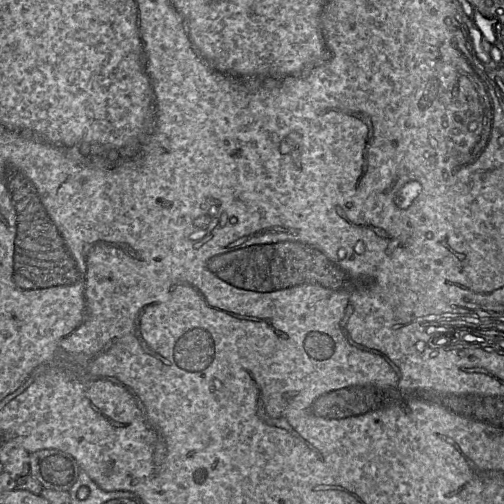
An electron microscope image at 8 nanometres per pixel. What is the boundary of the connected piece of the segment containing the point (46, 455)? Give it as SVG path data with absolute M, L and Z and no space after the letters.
M43 449L29 454L30 472L45 489L69 491L78 479L80 467L68 453Z

